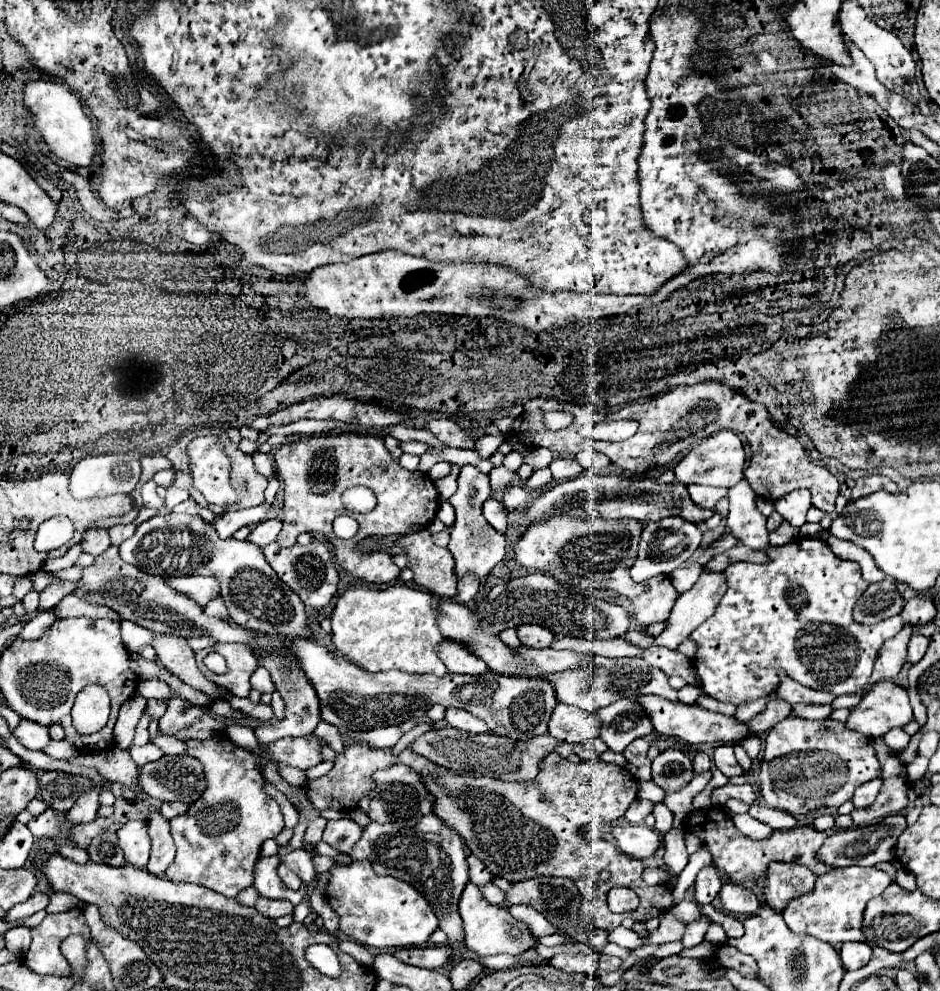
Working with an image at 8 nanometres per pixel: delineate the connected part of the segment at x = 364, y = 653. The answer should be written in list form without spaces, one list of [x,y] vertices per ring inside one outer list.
[[[357,585],[347,589],[335,603],[331,613],[331,641],[347,661],[371,673],[401,669],[405,673],[433,673],[445,677],[447,669],[437,653],[443,643],[437,613],[439,601],[429,591],[405,585],[391,585],[387,589]]]

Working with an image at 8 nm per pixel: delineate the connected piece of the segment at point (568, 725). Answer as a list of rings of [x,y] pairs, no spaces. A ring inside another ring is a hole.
[[[559,703],[549,719],[549,735],[565,743],[583,743],[599,735],[597,715],[589,715],[577,707]]]

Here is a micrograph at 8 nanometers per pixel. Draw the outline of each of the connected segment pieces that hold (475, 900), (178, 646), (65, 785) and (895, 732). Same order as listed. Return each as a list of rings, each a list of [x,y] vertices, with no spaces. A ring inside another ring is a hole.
[[[467,883],[461,899],[459,899],[459,915],[463,919],[463,931],[465,931],[465,947],[473,951],[479,957],[485,955],[497,955],[497,953],[509,953],[509,955],[521,955],[529,947],[537,943],[537,939],[531,935],[529,927],[523,921],[515,921],[505,907],[493,907],[485,901],[481,889],[477,885]]]
[[[159,633],[153,639],[153,647],[157,651],[159,661],[173,675],[177,675],[183,683],[187,683],[193,689],[205,693],[211,701],[219,701],[221,699],[217,685],[207,681],[203,677],[203,673],[197,669],[193,651],[191,651],[191,647],[187,645],[187,641],[183,637],[165,637],[163,633]]]
[[[45,771],[41,775],[41,799],[57,813],[65,815],[77,801],[77,797],[95,783],[87,777],[67,775],[63,771]]]
[[[891,729],[889,733],[883,735],[885,743],[893,749],[893,751],[899,751],[903,749],[907,743],[909,743],[909,735],[903,731],[903,729]]]

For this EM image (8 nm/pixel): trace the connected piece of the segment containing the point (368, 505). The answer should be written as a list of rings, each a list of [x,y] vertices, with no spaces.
[[[357,486],[343,493],[342,503],[347,510],[364,514],[375,508],[377,499],[370,489],[363,486]]]

